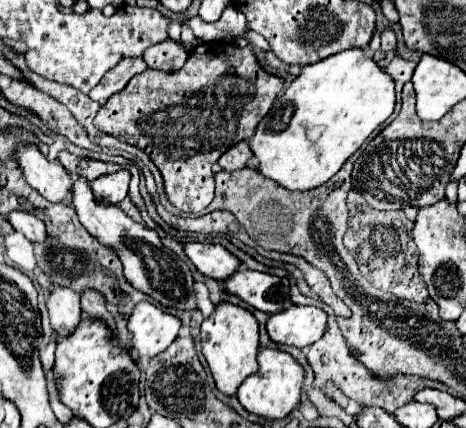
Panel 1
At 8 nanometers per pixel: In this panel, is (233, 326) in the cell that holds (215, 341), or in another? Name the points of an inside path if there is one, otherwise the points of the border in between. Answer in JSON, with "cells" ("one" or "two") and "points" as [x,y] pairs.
{"cells":"one","points":[[226,340]]}

